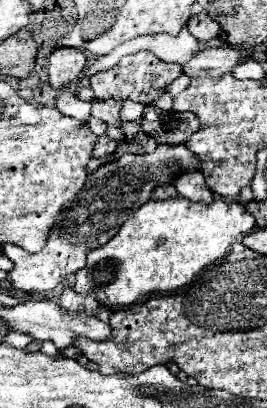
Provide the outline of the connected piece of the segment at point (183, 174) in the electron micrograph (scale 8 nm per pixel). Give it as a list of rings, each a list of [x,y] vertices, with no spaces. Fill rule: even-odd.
[[[184,168],[180,170],[180,174],[174,178],[174,186],[178,190],[180,196],[192,200],[192,202],[212,202],[214,196],[212,192],[208,190],[206,182],[204,182],[204,176],[202,172],[196,172],[196,170],[190,170],[190,168]]]

